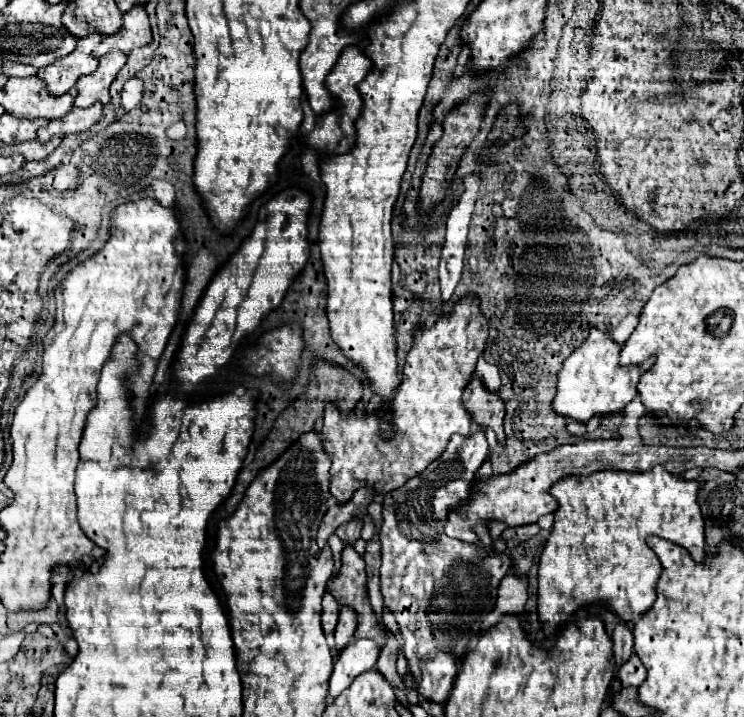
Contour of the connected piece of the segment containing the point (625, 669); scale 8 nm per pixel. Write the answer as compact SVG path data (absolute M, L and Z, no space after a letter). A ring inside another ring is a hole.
M632 654L628 662L620 666L616 682L618 686L634 686L634 688L638 688L644 682L644 666L636 654Z

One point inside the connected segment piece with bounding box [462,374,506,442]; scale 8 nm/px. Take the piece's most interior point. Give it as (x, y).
(487, 408)

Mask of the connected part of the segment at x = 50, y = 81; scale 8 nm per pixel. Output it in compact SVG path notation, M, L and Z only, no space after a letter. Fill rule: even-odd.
M90 34L88 38L78 42L72 54L62 56L50 66L38 70L38 78L42 78L42 82L46 84L52 96L60 96L62 92L68 92L80 76L86 76L98 68L98 60L92 56L98 42L100 42L100 36Z

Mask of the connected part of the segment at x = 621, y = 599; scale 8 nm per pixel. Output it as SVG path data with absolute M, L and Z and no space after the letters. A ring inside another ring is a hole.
M656 466L652 470L646 472L627 472L618 470L603 470L590 474L589 476L566 476L562 480L558 480L548 492L550 496L556 498L558 502L558 510L554 512L554 526L552 526L552 532L544 544L544 550L540 554L540 562L538 562L538 616L540 616L540 622L542 622L542 628L546 634L554 634L556 628L560 624L564 624L568 620L568 614L574 614L578 608L582 608L584 604L592 604L596 600L602 600L602 602L608 602L610 608L620 616L620 620L632 624L640 618L640 614L644 610L648 610L656 598L656 584L658 584L658 574L662 574L662 568L660 568L658 558L656 554L652 552L652 549L648 548L646 544L646 536L650 534L656 534L656 536L662 536L678 546L684 546L688 548L688 552L692 554L692 558L696 562L702 562L704 556L706 556L706 550L704 550L704 518L702 518L702 512L700 512L700 506L698 506L698 482L696 480L684 480L676 474L670 474L664 466Z

